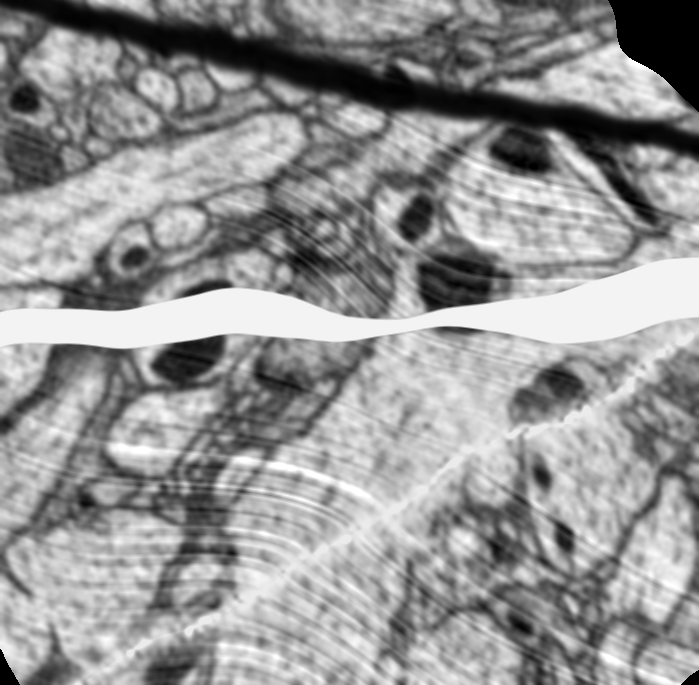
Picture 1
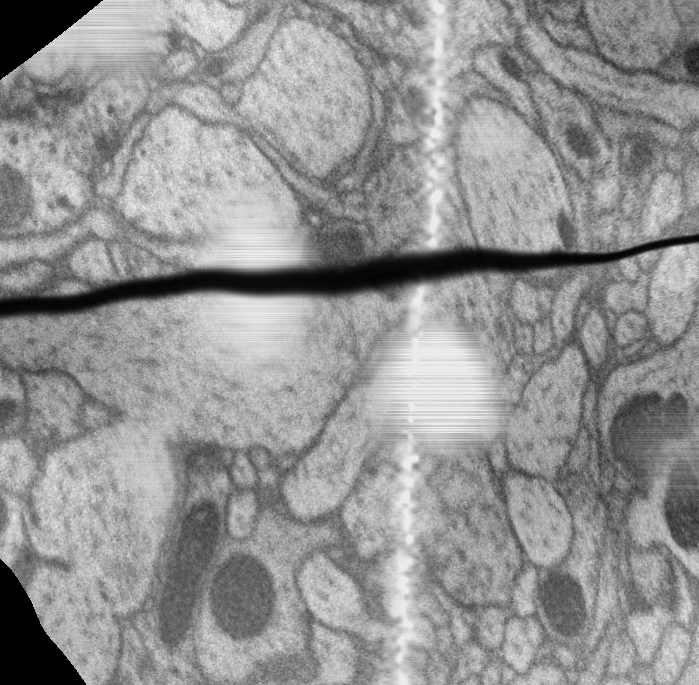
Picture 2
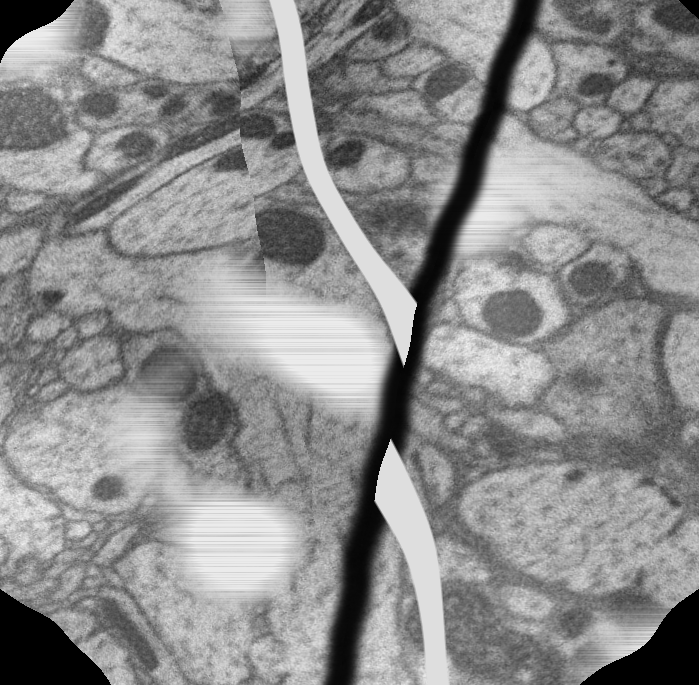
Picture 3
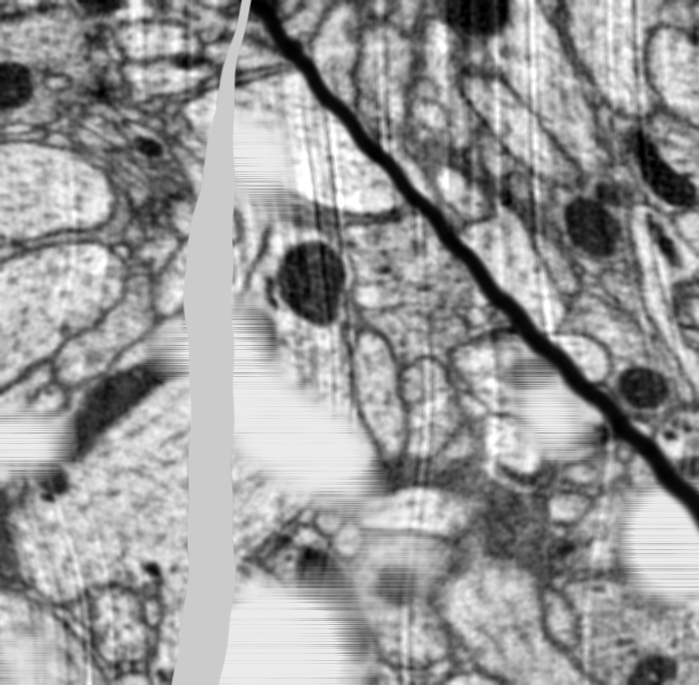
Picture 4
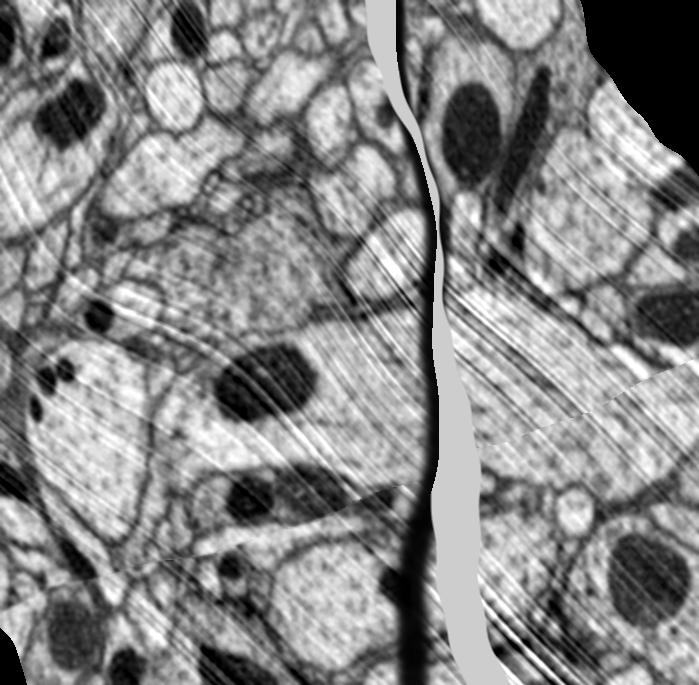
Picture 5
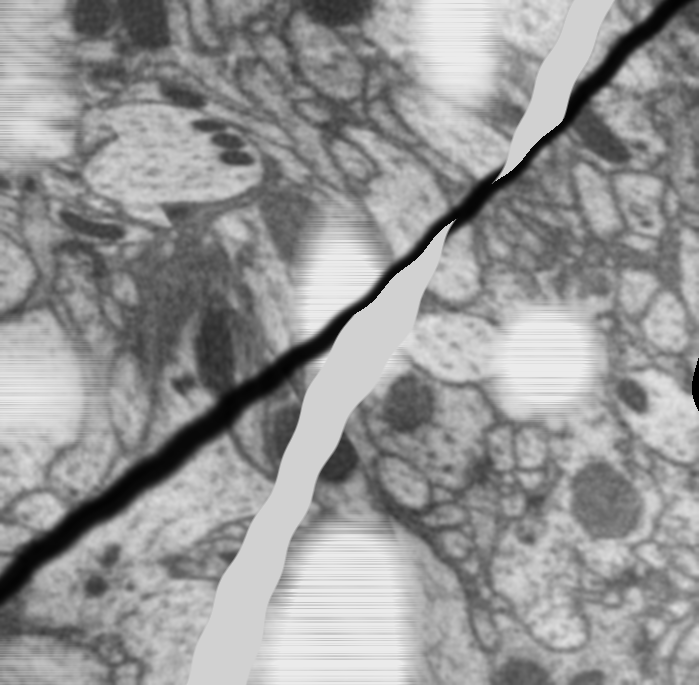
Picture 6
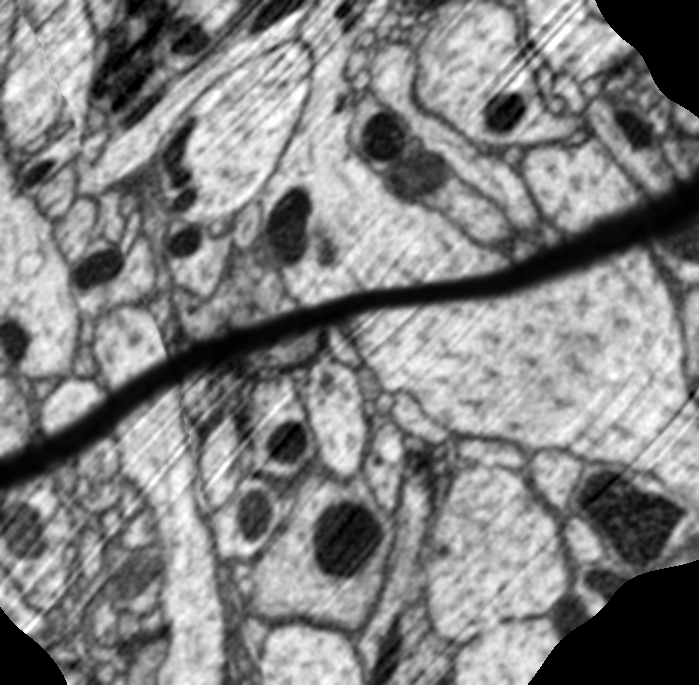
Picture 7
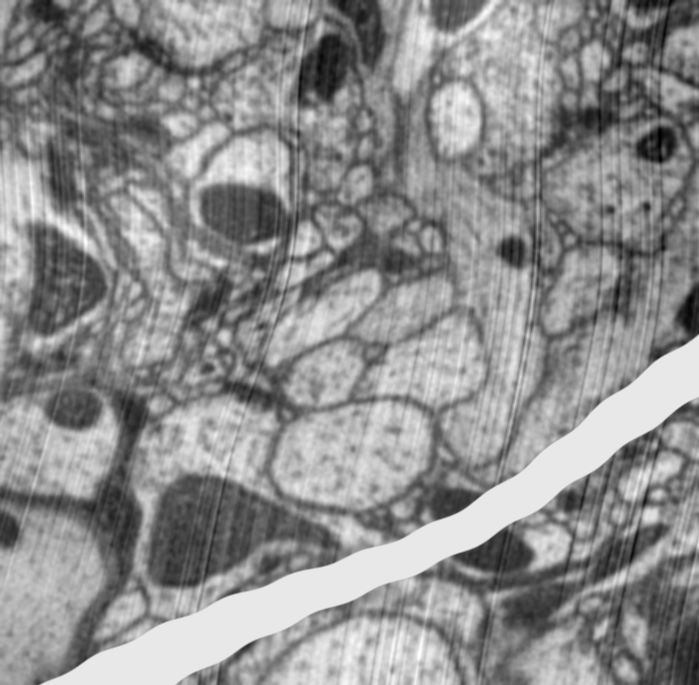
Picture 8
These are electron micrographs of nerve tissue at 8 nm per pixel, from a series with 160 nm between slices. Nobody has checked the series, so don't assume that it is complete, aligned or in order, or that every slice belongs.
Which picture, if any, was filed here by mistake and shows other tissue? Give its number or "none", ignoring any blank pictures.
8

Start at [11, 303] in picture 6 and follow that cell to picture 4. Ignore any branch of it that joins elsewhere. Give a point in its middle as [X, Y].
[43, 189]

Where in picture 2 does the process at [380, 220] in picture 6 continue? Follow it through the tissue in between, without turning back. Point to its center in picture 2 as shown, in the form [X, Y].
[542, 429]

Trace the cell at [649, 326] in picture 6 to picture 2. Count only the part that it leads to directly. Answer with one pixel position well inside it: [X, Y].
[673, 653]

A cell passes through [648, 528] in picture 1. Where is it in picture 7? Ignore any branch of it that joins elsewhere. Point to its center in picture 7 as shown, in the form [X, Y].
[561, 34]

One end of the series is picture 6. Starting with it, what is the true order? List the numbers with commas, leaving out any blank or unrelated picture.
6, 4, 2, 5, 7, 3, 1

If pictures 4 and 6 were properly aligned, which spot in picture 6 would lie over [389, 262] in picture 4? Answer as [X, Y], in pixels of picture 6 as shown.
[269, 239]

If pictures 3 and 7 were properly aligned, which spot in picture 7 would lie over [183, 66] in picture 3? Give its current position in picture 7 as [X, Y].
[79, 51]

